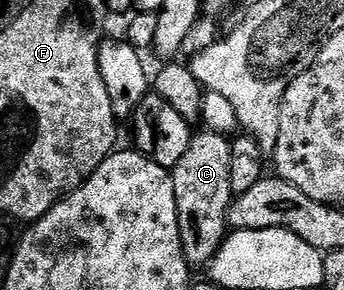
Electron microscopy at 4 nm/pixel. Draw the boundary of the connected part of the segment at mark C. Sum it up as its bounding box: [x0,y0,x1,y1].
[171,130,234,269]

